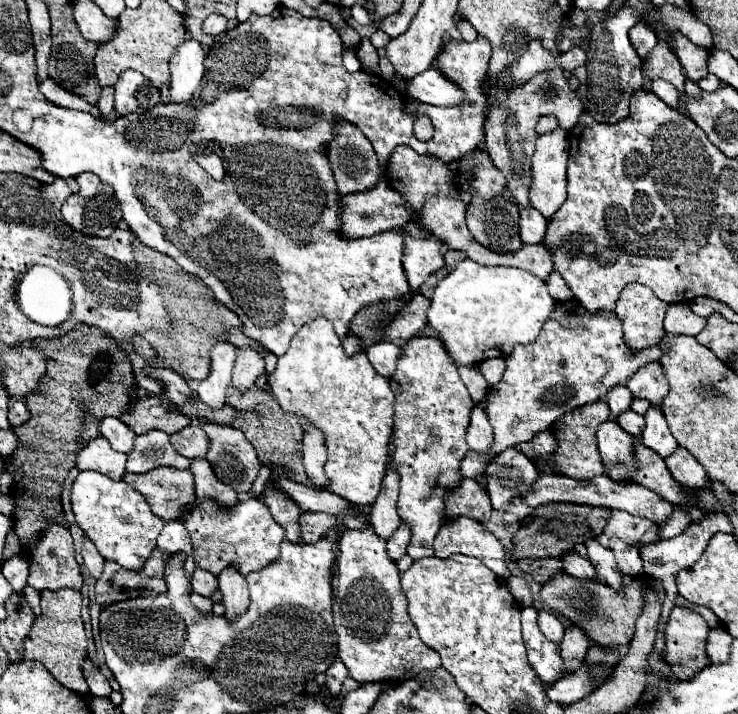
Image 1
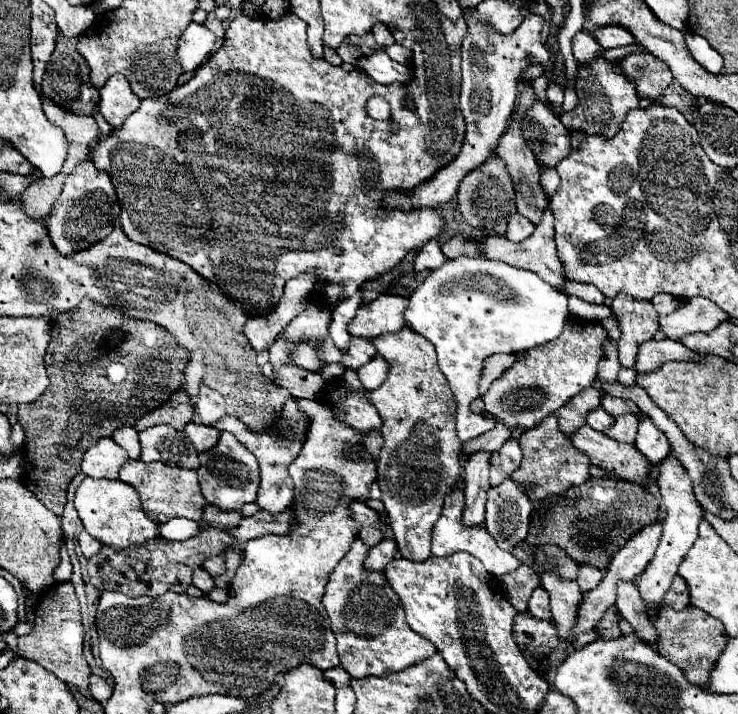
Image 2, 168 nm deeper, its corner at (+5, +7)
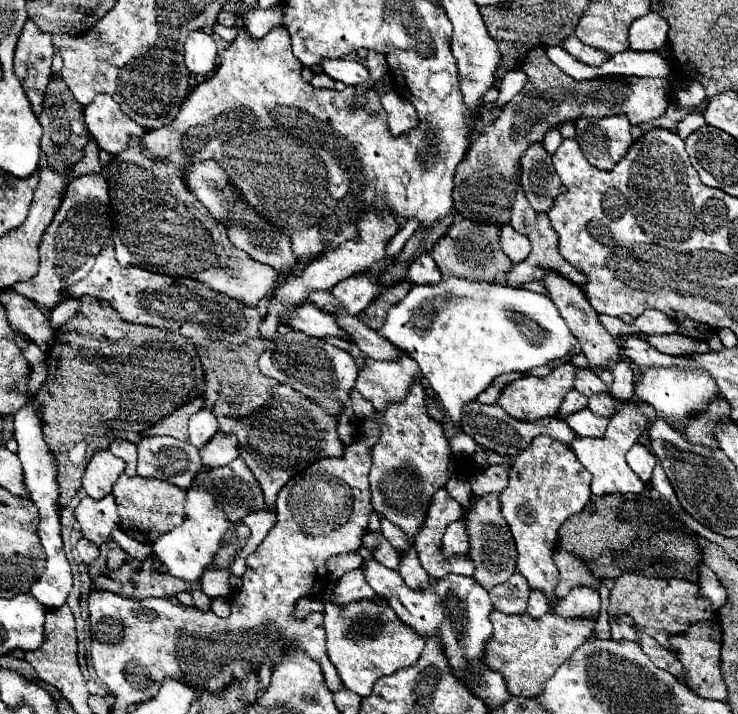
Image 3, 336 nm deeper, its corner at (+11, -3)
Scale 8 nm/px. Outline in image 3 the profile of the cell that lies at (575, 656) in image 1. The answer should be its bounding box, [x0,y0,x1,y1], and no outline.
[499,435,591,605]

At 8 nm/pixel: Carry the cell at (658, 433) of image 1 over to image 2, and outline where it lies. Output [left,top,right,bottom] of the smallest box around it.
[635,415,671,465]

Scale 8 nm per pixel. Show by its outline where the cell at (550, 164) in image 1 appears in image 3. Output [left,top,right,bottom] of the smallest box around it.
[541,271,619,367]

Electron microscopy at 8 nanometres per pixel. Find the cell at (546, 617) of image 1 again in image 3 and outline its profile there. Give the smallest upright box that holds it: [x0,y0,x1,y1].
[527,591,551,619]

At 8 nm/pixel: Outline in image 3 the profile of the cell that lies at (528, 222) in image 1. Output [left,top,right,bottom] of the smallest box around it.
[501,225,531,263]

